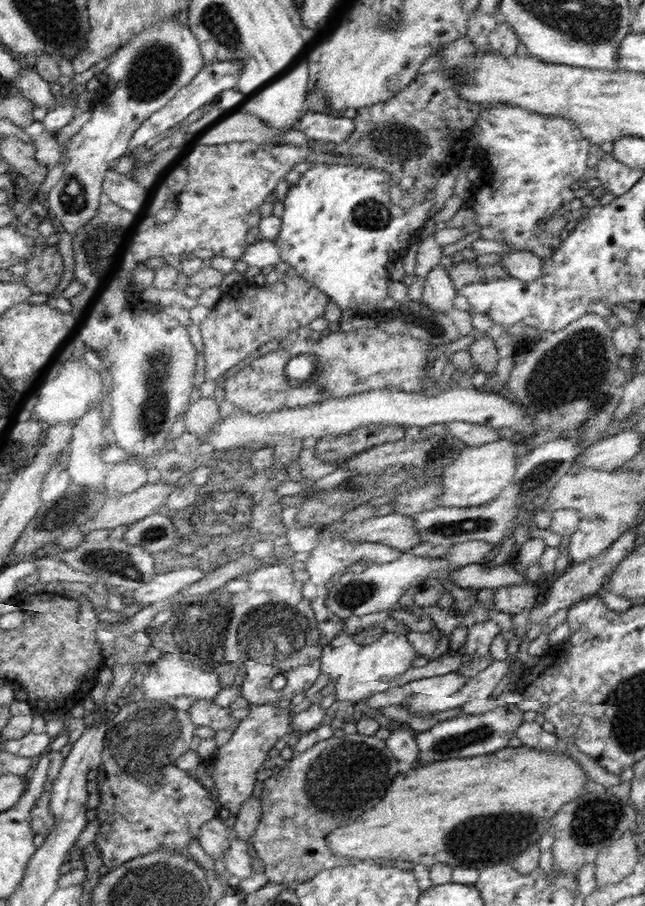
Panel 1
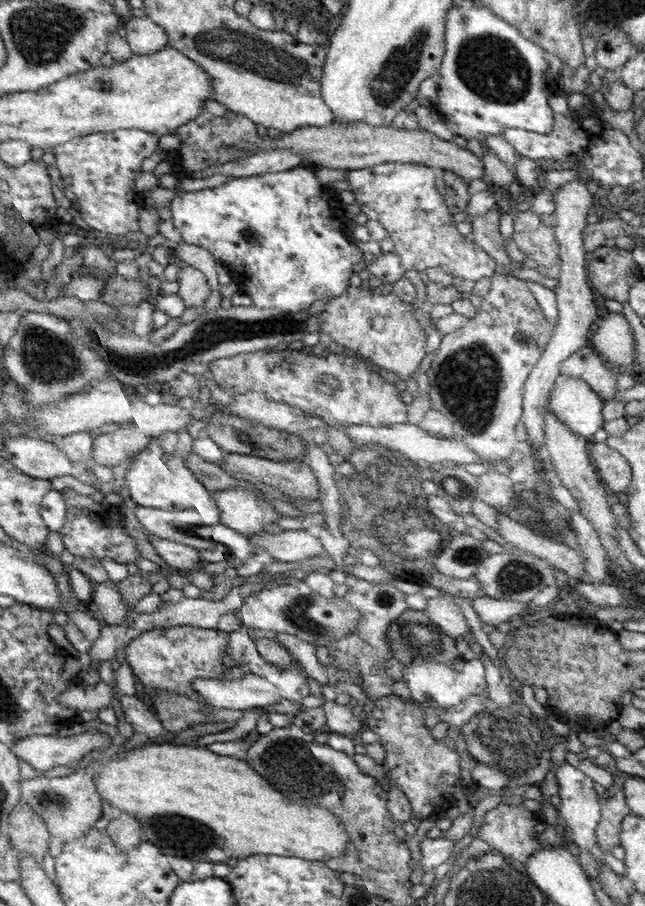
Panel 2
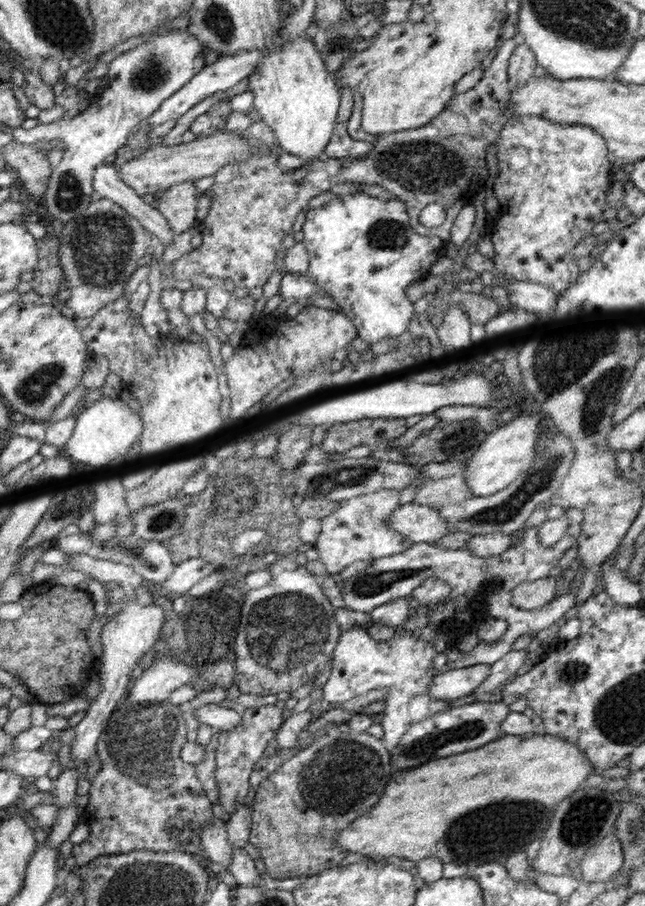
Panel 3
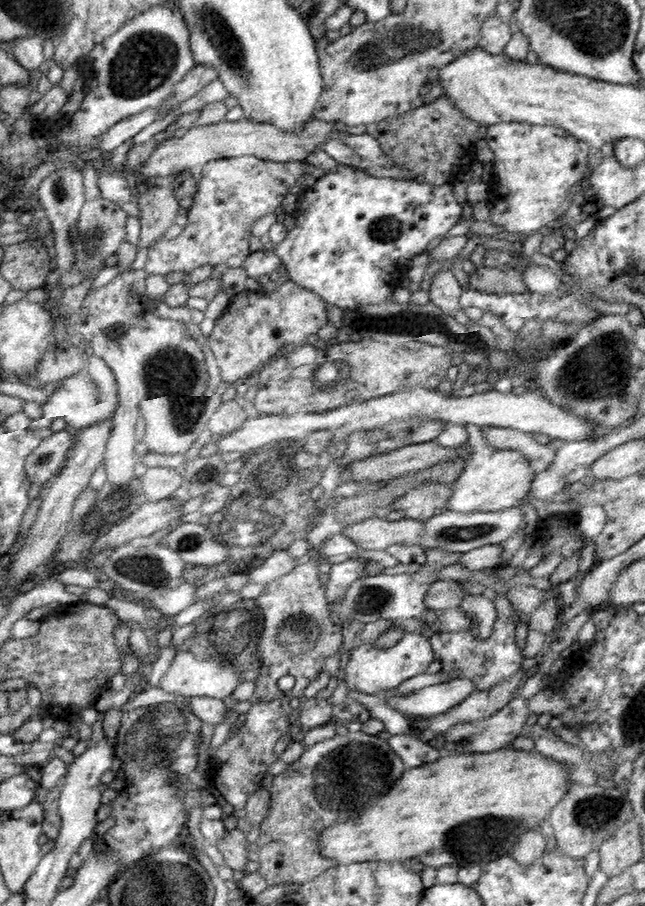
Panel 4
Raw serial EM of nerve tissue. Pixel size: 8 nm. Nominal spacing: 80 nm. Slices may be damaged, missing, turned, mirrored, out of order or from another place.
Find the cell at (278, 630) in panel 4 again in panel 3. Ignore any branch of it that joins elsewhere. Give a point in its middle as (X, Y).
(286, 633)

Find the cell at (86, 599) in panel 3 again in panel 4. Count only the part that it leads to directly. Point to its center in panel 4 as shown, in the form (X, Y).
(72, 660)

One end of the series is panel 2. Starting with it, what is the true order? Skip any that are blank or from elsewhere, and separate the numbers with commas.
2, 4, 1, 3

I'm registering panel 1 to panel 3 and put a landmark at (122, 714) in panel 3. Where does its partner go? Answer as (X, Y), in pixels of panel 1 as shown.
(125, 720)

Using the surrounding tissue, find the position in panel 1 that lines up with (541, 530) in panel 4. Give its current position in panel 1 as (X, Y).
(518, 528)

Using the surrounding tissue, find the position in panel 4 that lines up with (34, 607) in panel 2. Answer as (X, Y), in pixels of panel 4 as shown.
(615, 614)

